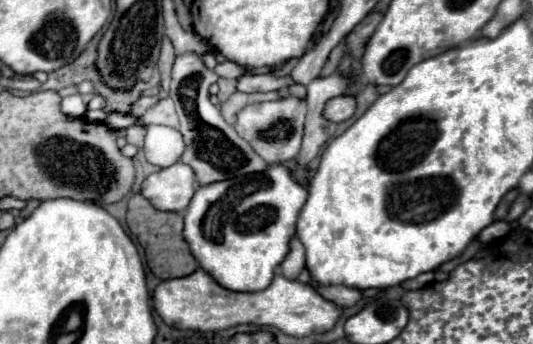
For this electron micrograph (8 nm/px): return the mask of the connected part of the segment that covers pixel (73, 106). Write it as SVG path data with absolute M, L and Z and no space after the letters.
M74 94L74 96L66 96L66 98L60 102L60 110L64 110L64 114L68 114L68 116L78 118L80 114L84 114L86 104L82 102L82 96L80 96L80 94Z

